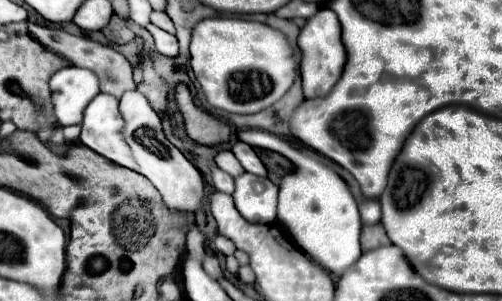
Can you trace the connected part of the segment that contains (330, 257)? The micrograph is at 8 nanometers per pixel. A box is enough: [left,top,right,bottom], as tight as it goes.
[239,129,361,277]

